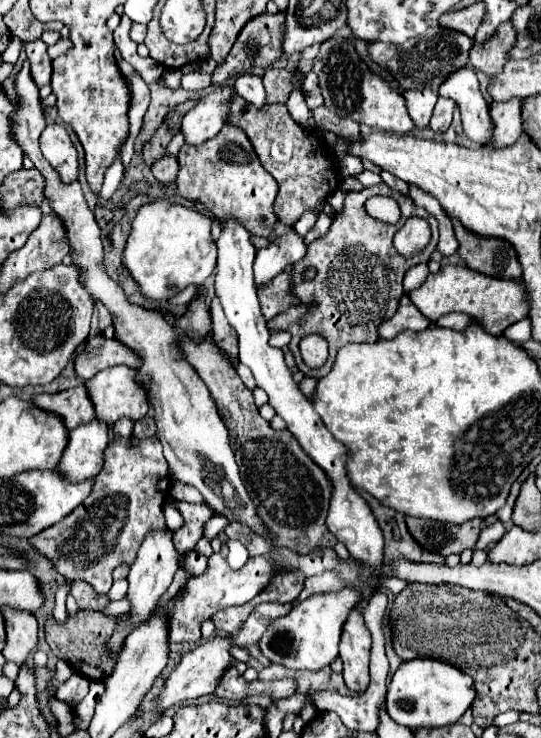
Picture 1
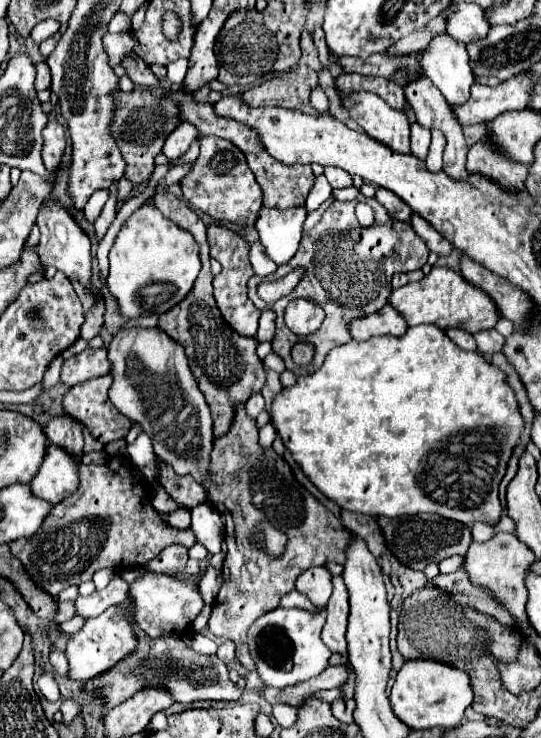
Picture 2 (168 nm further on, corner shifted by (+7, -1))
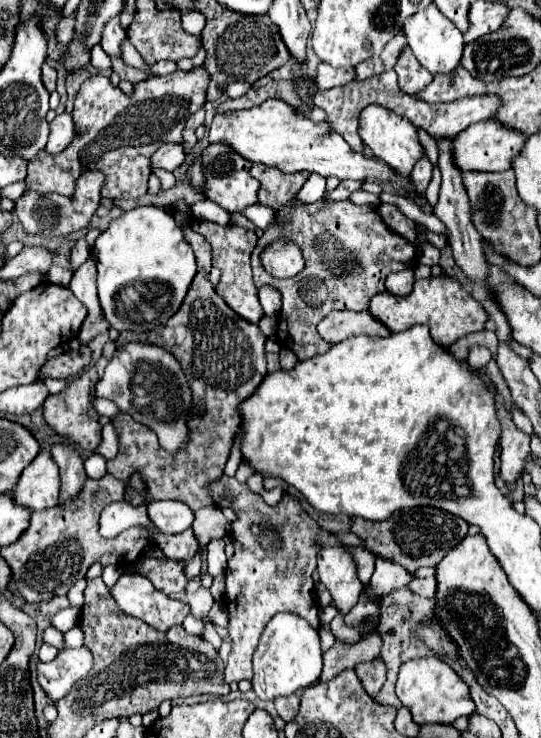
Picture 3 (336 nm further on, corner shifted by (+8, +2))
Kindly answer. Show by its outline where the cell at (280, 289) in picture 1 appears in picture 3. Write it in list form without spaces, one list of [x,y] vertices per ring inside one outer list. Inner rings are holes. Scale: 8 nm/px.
[[[192,220],[192,228],[202,234],[210,246],[212,246],[212,264],[218,266],[222,270],[222,278],[216,286],[218,296],[222,296],[222,300],[244,320],[258,324],[260,318],[264,316],[262,306],[258,302],[258,290],[254,290],[252,284],[252,272],[250,272],[250,254],[258,242],[258,236],[252,230],[246,230],[242,226],[236,224],[228,224],[228,226],[220,226],[216,222],[206,222],[206,220]]]

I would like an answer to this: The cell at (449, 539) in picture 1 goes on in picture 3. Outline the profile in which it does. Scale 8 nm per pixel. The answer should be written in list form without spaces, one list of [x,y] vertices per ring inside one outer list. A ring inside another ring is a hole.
[[[422,506],[394,512],[388,520],[382,522],[354,518],[352,532],[364,540],[368,552],[378,554],[394,564],[400,564],[408,572],[416,572],[422,566],[436,566],[446,556],[446,552],[450,552],[450,548],[458,546],[468,534],[468,524],[462,518],[452,516],[444,510]]]

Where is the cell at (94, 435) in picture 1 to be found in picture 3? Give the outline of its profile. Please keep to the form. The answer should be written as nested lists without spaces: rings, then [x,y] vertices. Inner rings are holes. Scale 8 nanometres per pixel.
[[[40,450],[32,464],[22,472],[12,494],[18,504],[28,506],[30,510],[44,510],[58,504],[60,474],[48,450]]]

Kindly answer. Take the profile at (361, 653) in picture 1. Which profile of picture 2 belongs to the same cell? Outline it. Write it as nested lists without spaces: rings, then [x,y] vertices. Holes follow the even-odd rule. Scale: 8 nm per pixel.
[[[341,575],[333,577],[333,595],[327,603],[327,621],[323,625],[323,641],[333,653],[347,653],[347,617],[349,617],[349,593]]]

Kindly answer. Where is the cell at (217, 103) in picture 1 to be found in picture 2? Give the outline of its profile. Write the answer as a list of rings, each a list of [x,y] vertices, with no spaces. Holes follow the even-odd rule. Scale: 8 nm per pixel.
[[[181,123],[165,141],[165,147],[163,147],[163,155],[169,159],[169,161],[175,161],[179,157],[183,157],[191,145],[193,139],[199,137],[199,131],[191,125],[191,123]]]

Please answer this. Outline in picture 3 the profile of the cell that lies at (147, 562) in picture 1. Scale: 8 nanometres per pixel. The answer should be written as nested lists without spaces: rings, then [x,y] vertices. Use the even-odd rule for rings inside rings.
[[[80,646],[60,650],[56,660],[38,664],[38,682],[52,700],[60,700],[78,680],[82,680],[92,670],[92,666],[94,656],[90,648]]]

